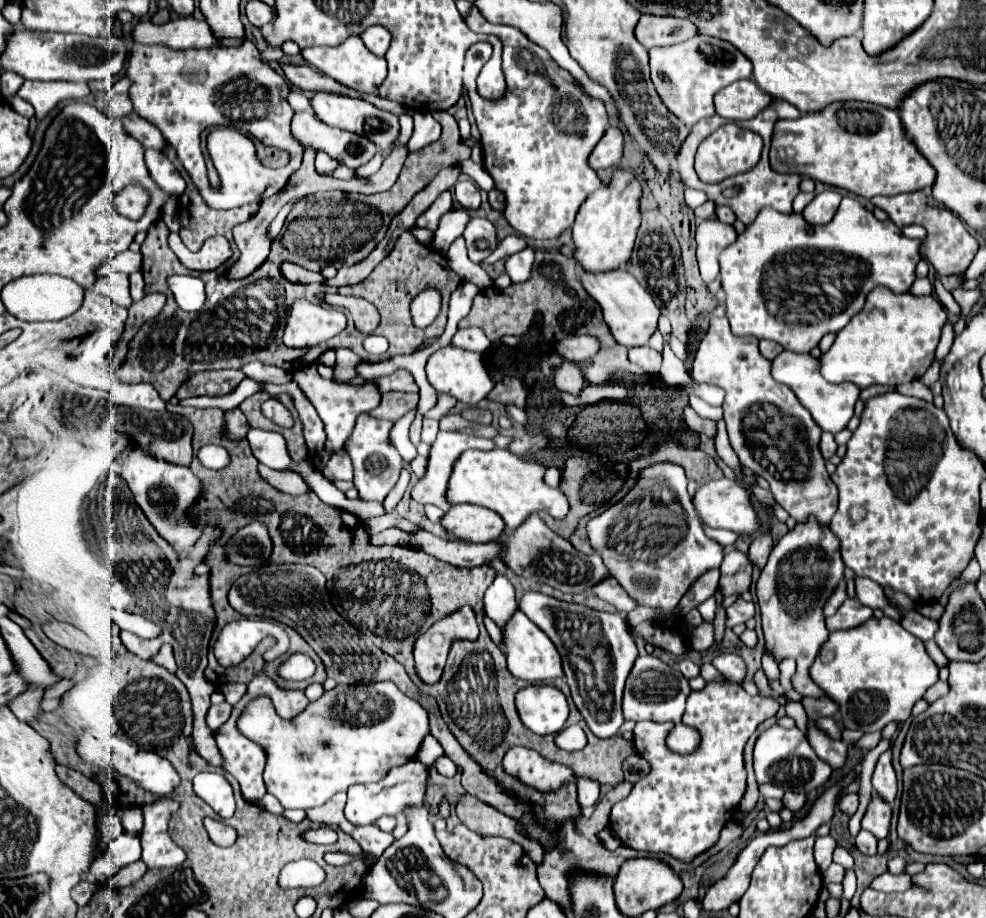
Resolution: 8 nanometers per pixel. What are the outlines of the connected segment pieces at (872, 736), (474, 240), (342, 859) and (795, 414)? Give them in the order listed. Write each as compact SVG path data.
M877 731L875 733L865 733L856 743L855 745L862 751L868 752L877 746L878 742L881 740L881 731Z
M472 216L464 228L464 240L466 240L466 248L468 248L468 256L470 260L484 260L486 256L490 256L496 248L496 230L492 226L490 220L480 218L480 216Z
M328 852L328 854L324 854L324 860L326 860L328 864L332 864L332 866L350 864L354 858L356 858L356 856L352 856L352 854L340 854L340 852Z
M710 318L708 332L704 334L704 338L696 350L694 362L692 362L694 378L698 382L708 382L708 384L714 384L714 386L720 386L726 390L726 400L722 404L724 420L728 426L730 444L732 444L734 452L738 454L742 466L760 474L770 484L770 492L772 492L774 500L798 524L804 524L810 516L814 516L818 520L818 524L828 526L836 508L838 508L838 490L836 490L836 484L830 480L830 476L824 468L824 458L818 450L822 430L812 422L810 412L798 402L794 392L772 378L770 366L772 366L772 362L766 360L758 350L758 338L756 336L734 336L730 332L730 324L726 318Z

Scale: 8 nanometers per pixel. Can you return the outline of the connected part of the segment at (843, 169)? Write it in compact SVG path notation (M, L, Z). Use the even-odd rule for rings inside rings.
M854 100L832 102L820 112L806 112L796 120L778 120L772 136L770 166L778 174L798 174L802 178L812 178L814 182L830 184L868 200L874 196L896 196L902 192L924 190L932 186L936 178L936 172L928 160L922 158L916 146L904 136L896 110Z

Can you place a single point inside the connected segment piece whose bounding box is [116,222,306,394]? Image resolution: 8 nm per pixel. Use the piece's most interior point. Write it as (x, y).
(226, 333)

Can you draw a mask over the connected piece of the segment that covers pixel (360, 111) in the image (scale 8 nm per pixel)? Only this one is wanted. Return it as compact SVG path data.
M316 92L310 100L312 110L316 112L316 116L334 126L334 128L342 128L342 130L350 130L350 132L358 132L360 136L366 136L368 140L372 140L374 144L378 144L382 150L388 150L390 144L394 142L394 138L398 136L398 118L390 112L378 110L374 108L370 102L364 102L360 98L350 98L344 94L326 94L326 92Z

